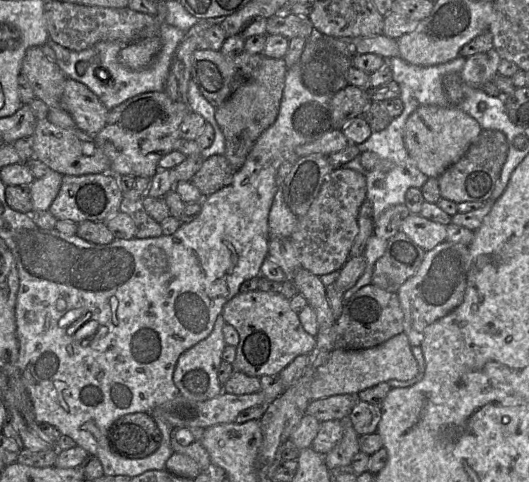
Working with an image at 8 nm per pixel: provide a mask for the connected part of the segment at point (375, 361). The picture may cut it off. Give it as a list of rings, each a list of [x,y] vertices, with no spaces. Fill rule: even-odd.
[[[401,332],[372,348],[334,349],[329,359],[318,367],[311,384],[311,400],[340,394],[358,394],[360,391],[389,380],[408,381],[418,374],[418,364],[411,351],[408,337]]]

